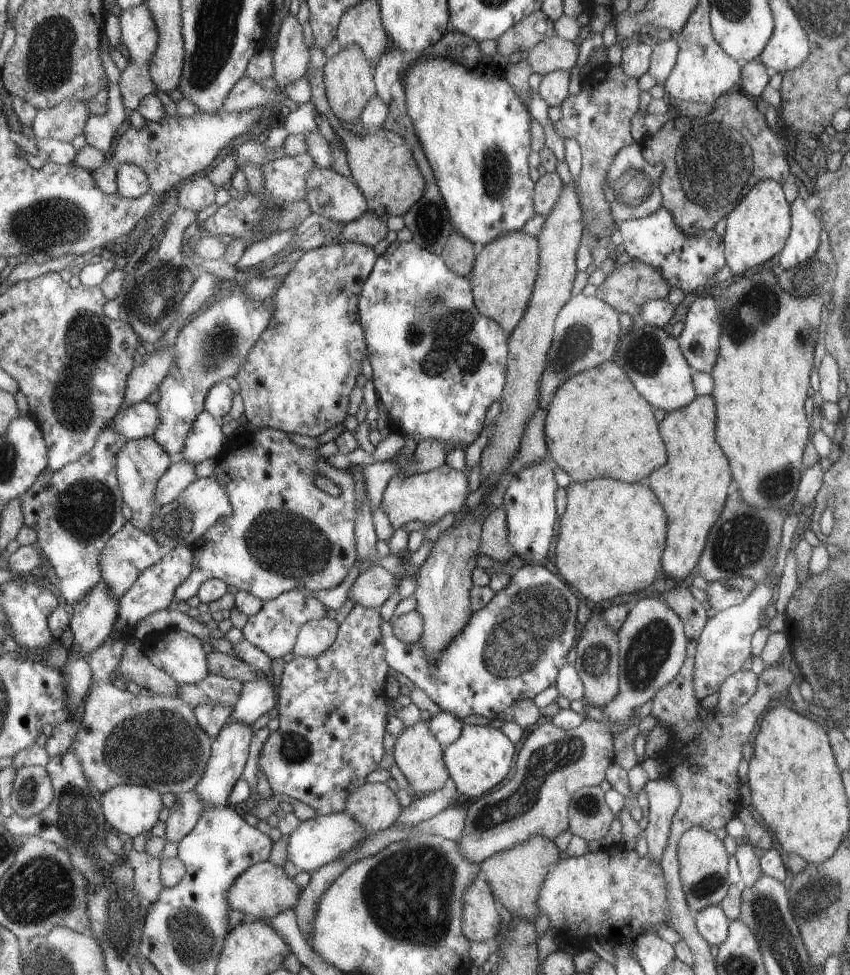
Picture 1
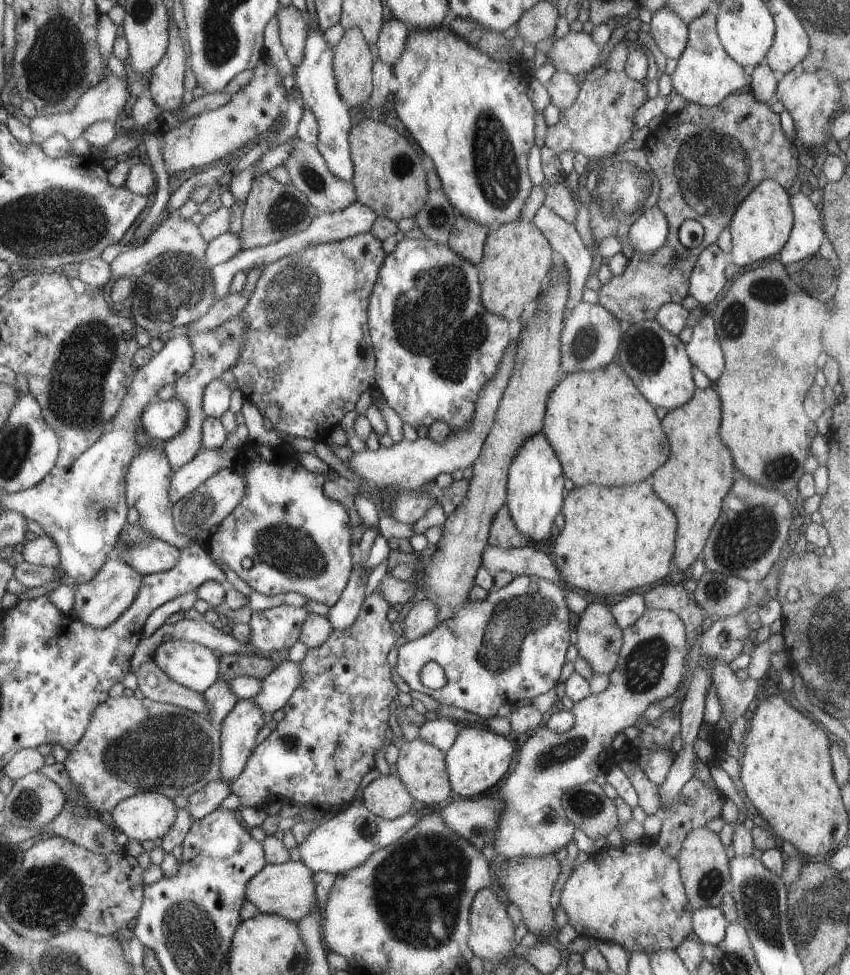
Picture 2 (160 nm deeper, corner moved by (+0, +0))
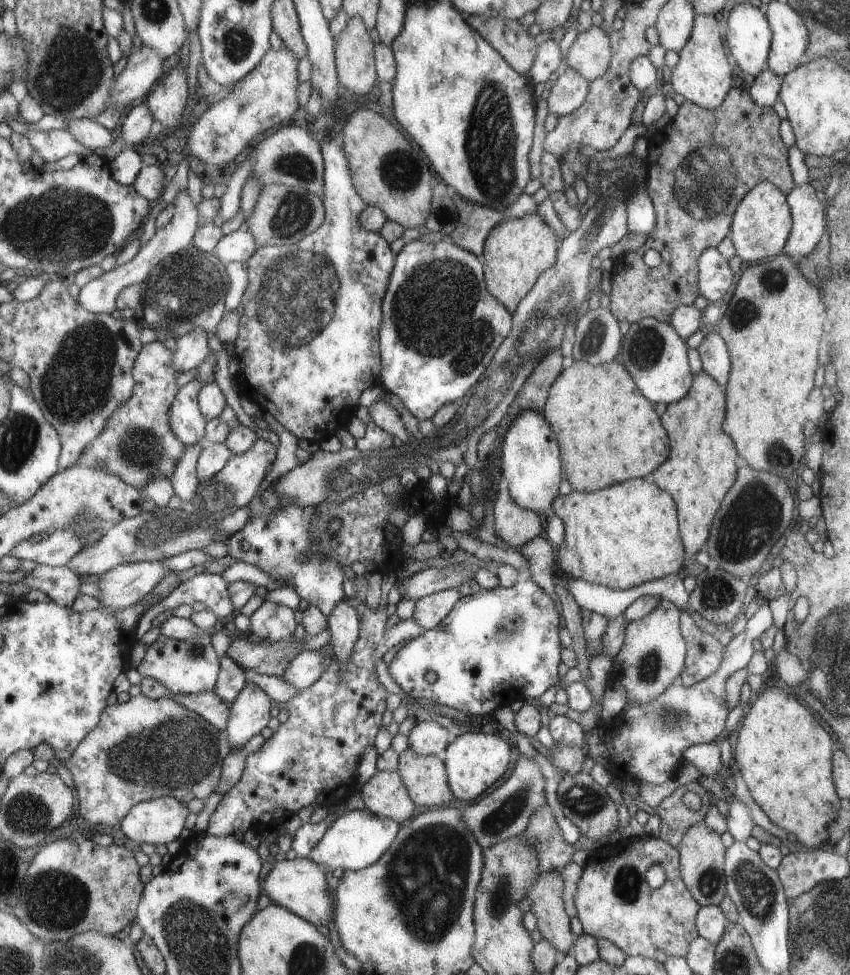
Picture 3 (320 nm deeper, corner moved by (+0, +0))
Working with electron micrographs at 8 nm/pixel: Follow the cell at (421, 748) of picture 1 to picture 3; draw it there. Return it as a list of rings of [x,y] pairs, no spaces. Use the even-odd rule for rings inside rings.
[[[408,748],[398,754],[398,767],[416,806],[441,807],[454,803],[444,762],[435,755],[416,755]]]

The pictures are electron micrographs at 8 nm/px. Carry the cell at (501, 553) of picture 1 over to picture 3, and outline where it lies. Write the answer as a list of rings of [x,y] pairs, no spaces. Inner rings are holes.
[[[504,485],[494,494],[492,509],[494,531],[508,546],[518,547],[543,534],[543,518],[519,506]]]

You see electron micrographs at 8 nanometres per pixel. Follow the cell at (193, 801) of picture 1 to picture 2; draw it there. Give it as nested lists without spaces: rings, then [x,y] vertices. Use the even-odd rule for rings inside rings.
[[[223,777],[211,781],[204,789],[198,790],[188,797],[187,808],[191,811],[194,820],[205,818],[214,810],[219,809],[221,802],[229,796],[232,782]]]

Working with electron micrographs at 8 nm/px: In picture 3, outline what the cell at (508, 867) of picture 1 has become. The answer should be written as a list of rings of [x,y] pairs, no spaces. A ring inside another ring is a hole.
[[[545,871],[536,876],[525,896],[531,898],[530,912],[536,918],[536,929],[541,939],[552,943],[556,950],[568,954],[573,944],[573,934],[569,932],[569,918],[563,910],[561,900],[563,880],[557,871]]]

